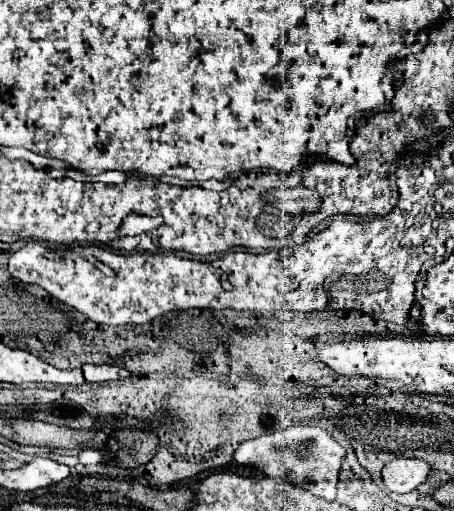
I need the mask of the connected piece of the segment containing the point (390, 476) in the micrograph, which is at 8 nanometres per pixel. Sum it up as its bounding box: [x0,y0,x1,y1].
[381,458,431,492]

